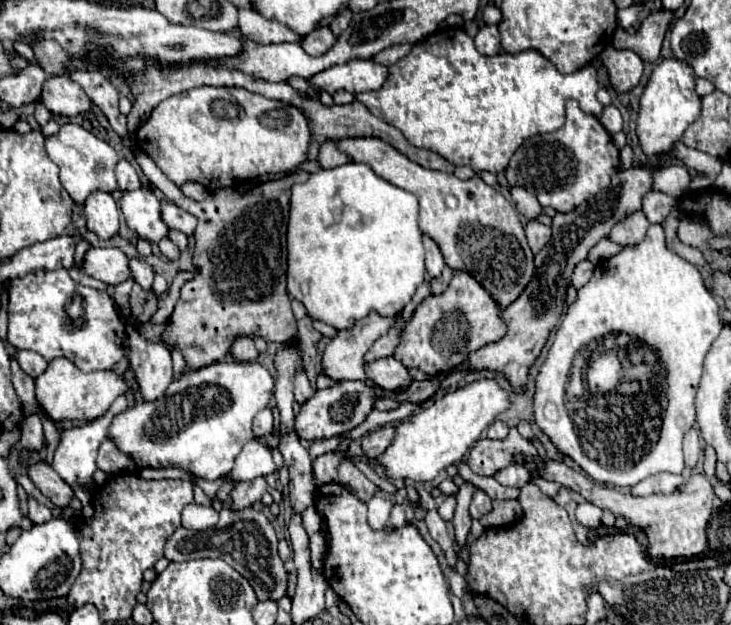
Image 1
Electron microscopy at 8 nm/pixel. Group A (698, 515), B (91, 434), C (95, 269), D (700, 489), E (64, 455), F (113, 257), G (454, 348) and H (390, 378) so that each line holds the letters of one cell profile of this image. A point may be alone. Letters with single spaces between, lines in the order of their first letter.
A D
B E
C F
G
H

